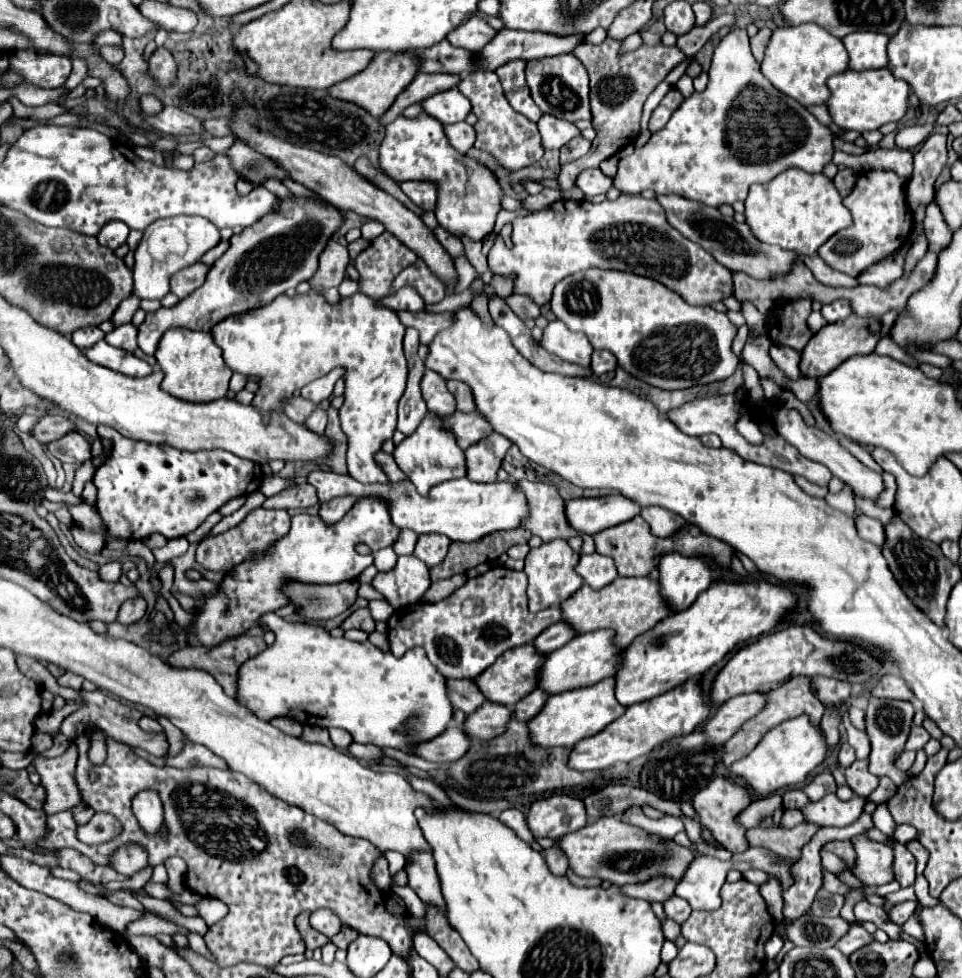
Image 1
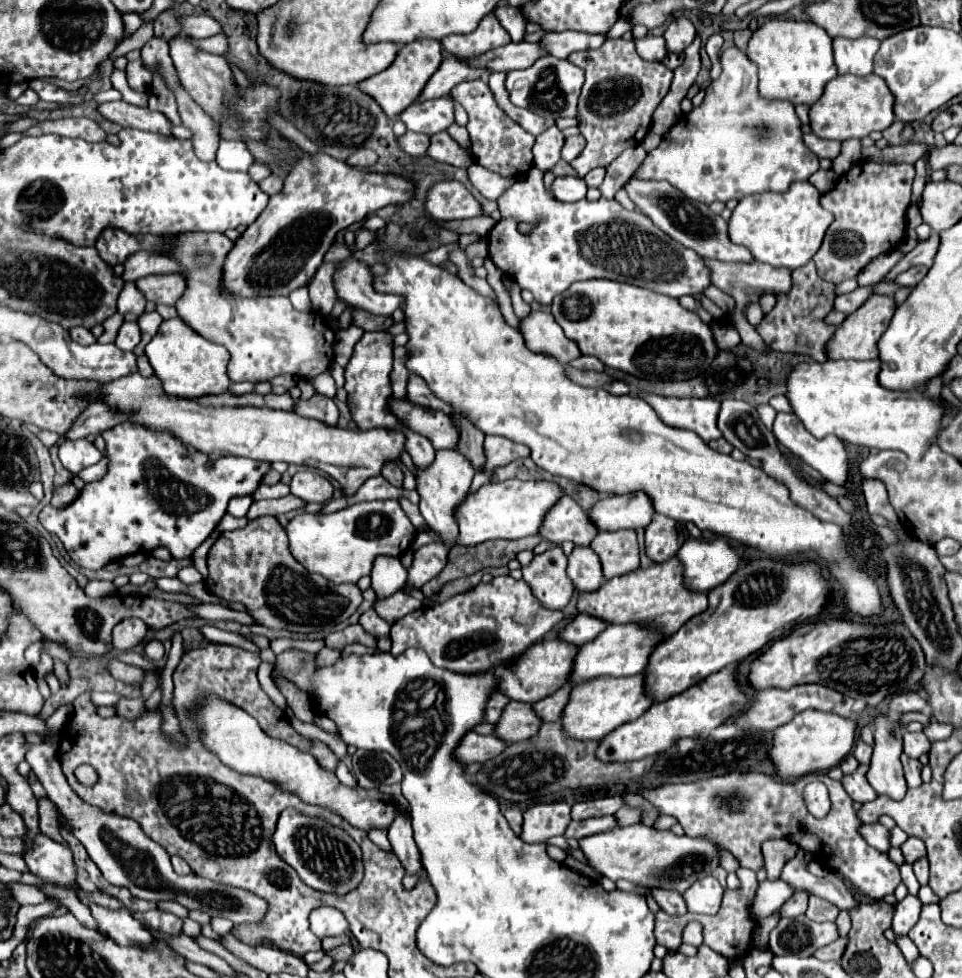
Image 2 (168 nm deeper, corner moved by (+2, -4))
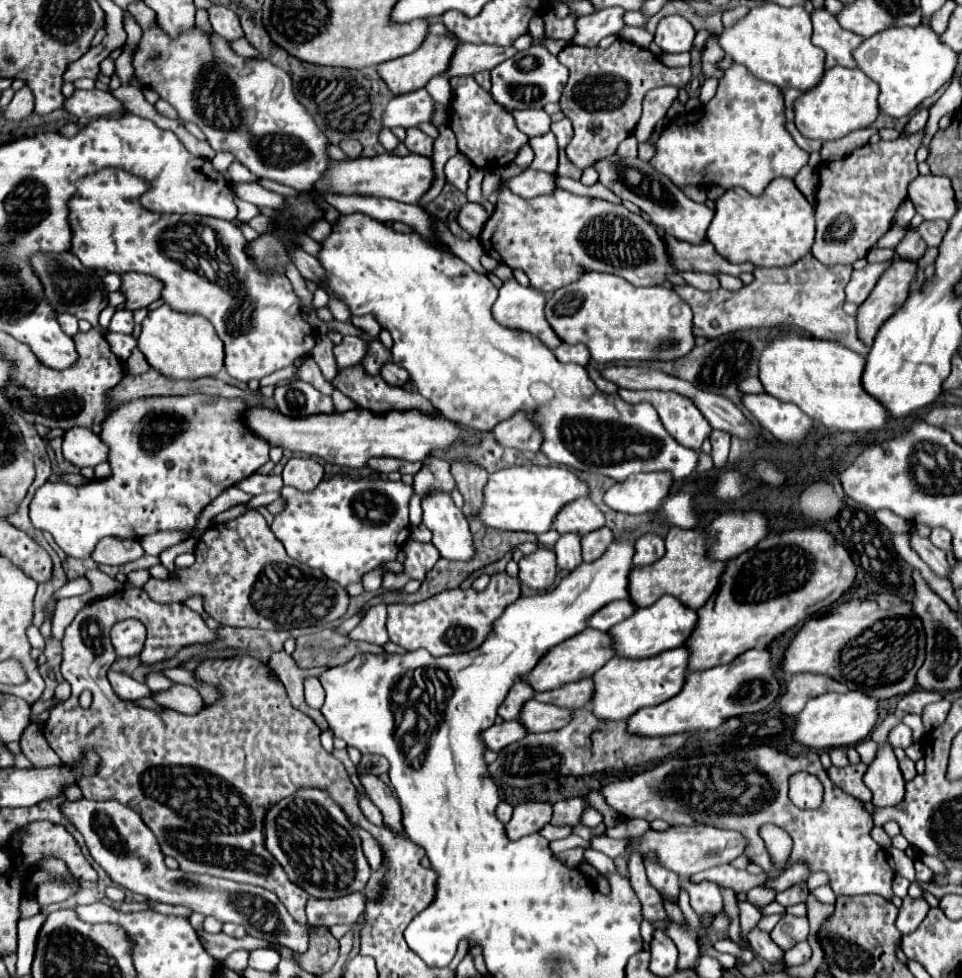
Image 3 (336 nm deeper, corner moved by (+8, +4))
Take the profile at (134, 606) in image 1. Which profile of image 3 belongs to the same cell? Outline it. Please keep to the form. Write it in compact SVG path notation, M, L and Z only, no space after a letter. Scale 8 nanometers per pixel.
M139 620L117 622L111 630L111 644L119 658L139 656L145 644L145 626Z

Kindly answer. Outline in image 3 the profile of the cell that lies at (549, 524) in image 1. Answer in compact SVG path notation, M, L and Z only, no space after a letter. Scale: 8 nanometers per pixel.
M589 498L575 500L575 504L565 506L563 512L557 514L555 518L555 530L559 534L573 532L577 536L585 536L603 526L605 526L605 516Z

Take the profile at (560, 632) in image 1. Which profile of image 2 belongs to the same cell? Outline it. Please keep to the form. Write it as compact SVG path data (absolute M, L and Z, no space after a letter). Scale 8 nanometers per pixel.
M577 614L571 618L571 624L567 624L567 628L563 628L563 632L559 632L557 638L567 644L583 646L587 640L593 640L607 626L609 624L603 620L597 620L587 614Z

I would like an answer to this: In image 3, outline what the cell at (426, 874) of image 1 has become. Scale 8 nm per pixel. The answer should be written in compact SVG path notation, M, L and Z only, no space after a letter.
M359 774L359 780L371 798L371 802L383 812L385 824L397 832L401 832L401 808L399 802L393 798L393 792L389 786L385 786L377 776L373 774Z

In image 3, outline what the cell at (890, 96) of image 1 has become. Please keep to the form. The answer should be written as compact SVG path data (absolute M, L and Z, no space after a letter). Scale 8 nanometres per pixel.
M829 68L825 70L821 82L813 88L803 92L795 104L795 126L805 138L817 138L821 142L825 140L837 140L843 138L845 134L867 128L871 126L877 116L879 116L879 106L877 106L877 96L879 96L879 86L869 80L859 68Z

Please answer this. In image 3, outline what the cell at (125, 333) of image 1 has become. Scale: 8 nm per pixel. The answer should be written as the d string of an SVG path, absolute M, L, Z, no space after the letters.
M117 308L115 316L111 318L111 332L123 332L123 334L131 334L133 332L133 312L129 312L127 308Z

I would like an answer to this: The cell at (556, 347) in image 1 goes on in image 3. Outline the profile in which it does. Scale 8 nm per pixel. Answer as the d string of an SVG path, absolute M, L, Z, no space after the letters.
M509 278L503 280L491 312L499 324L527 330L545 346L555 348L561 344L561 340L557 334L553 334L553 328L545 320L543 308L545 298L541 292L537 292L533 286L521 286L515 278Z

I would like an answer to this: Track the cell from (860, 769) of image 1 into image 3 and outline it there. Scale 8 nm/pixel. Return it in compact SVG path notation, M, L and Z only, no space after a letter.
M863 762L855 764L855 766L845 766L845 768L837 768L837 766L831 766L827 770L831 782L835 786L839 786L841 790L845 790L847 794L863 800L863 802L869 802L871 800L871 792L869 788L863 784L863 774L865 774L867 766Z

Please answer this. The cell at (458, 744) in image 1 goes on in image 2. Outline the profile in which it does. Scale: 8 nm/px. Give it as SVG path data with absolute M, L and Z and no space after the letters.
M467 732L463 740L459 740L453 756L461 764L471 764L471 762L485 762L493 756L497 756L505 748L503 740L497 736L481 736L475 732Z

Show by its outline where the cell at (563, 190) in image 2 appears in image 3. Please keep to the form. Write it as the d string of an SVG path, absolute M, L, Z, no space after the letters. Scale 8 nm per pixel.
M525 170L519 176L501 180L499 186L493 190L493 194L489 196L489 202L495 204L497 202L497 196L499 196L499 192L503 188L509 188L513 194L529 200L529 198L535 198L535 196L553 192L555 190L555 176L545 174L545 172L539 172L539 170Z

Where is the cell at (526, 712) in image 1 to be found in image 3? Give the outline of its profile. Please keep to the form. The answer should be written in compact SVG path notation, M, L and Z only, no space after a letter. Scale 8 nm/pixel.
M585 678L579 682L569 682L557 690L547 690L547 692L537 692L535 698L539 702L549 702L557 704L563 708L583 708L589 704L589 696L593 694L593 680Z

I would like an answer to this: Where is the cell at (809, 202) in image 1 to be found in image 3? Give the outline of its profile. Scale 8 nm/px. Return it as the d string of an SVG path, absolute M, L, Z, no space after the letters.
M777 178L769 182L769 186L761 196L751 196L743 188L729 188L721 198L715 200L715 216L705 236L717 248L717 252L721 252L721 256L725 256L727 260L751 262L763 268L775 268L775 266L783 268L795 264L801 256L805 256L811 250L815 238L815 214L811 204L797 190L793 180Z

